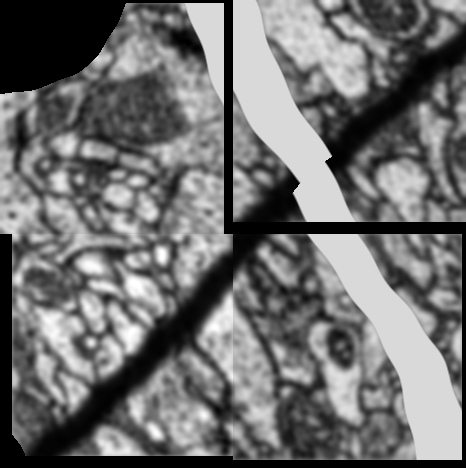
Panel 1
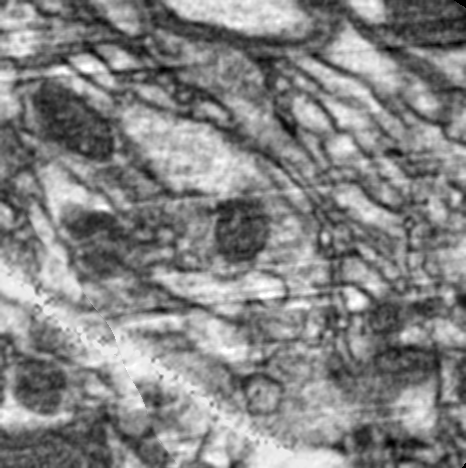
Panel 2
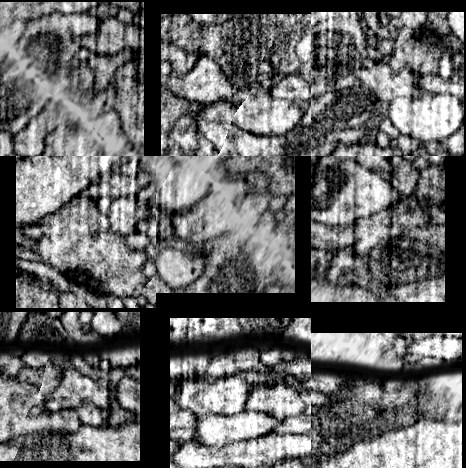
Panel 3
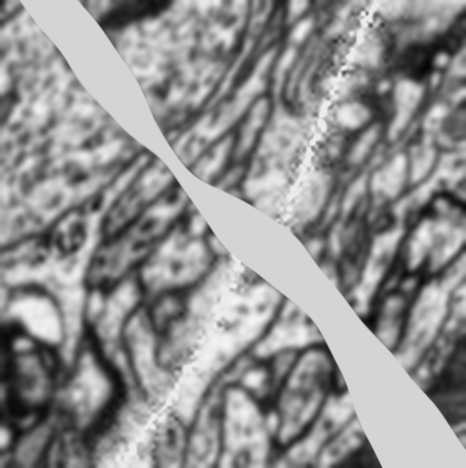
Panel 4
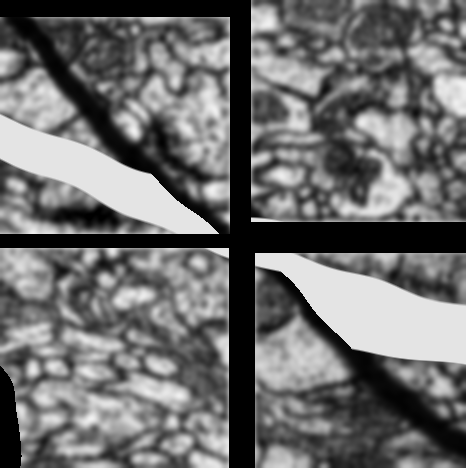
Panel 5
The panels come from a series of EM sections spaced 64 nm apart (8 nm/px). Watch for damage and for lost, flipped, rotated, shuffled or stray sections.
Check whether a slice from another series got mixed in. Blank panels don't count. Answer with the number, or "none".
4

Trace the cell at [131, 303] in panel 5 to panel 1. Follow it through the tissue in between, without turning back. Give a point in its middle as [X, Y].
[116, 196]

